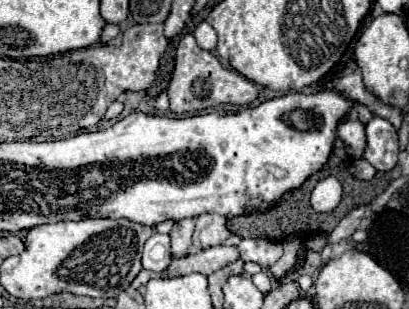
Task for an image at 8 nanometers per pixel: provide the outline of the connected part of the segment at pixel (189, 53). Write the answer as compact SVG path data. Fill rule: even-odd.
M187 33L187 35L183 35L183 39L177 45L175 69L173 69L167 93L169 93L171 113L181 115L181 113L197 113L197 111L205 111L211 107L227 105L229 101L231 101L231 105L243 107L257 99L259 89L253 81L247 81L247 77L243 77L235 69L225 67L211 51L201 49L195 41L195 35Z

